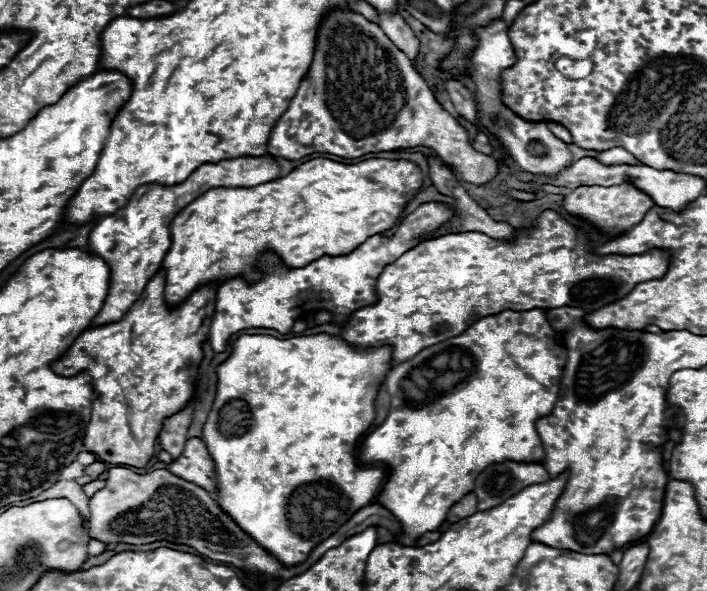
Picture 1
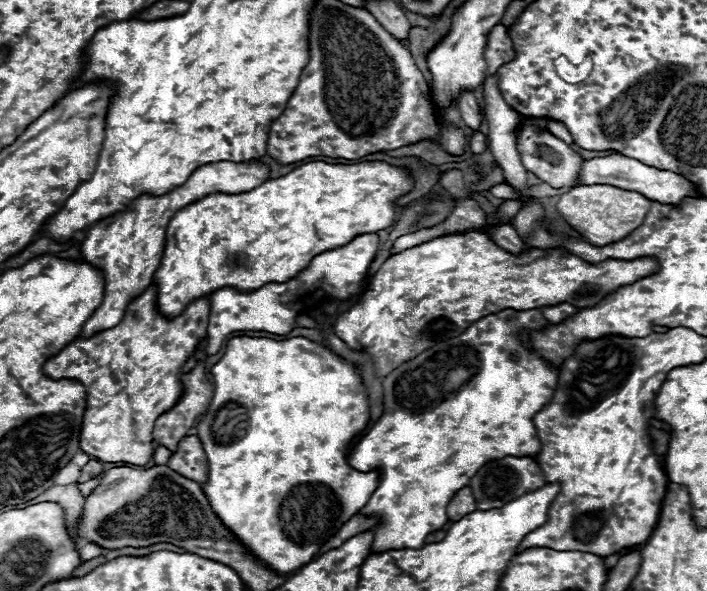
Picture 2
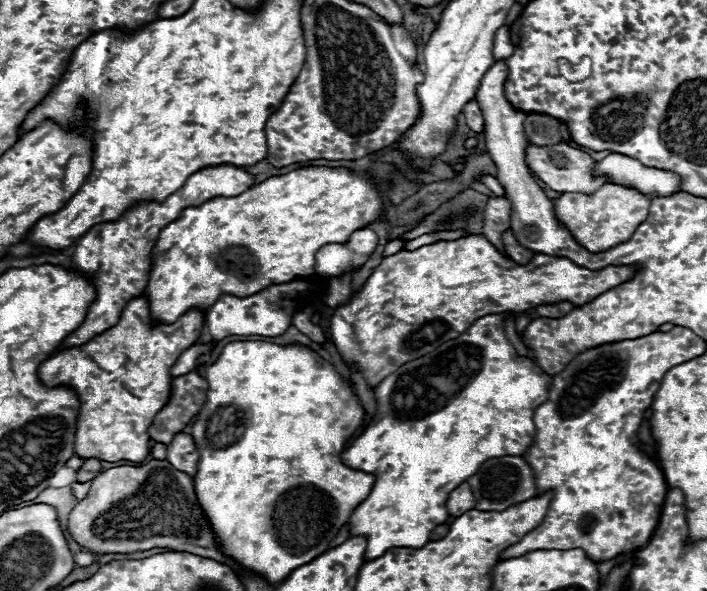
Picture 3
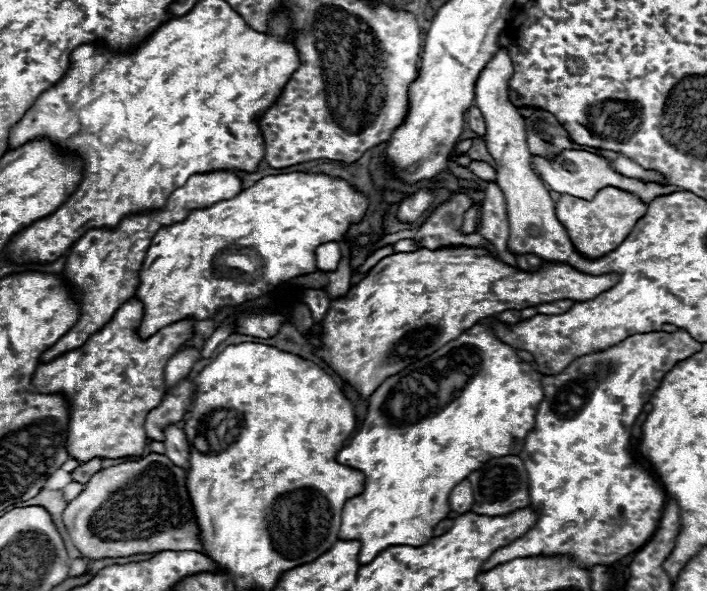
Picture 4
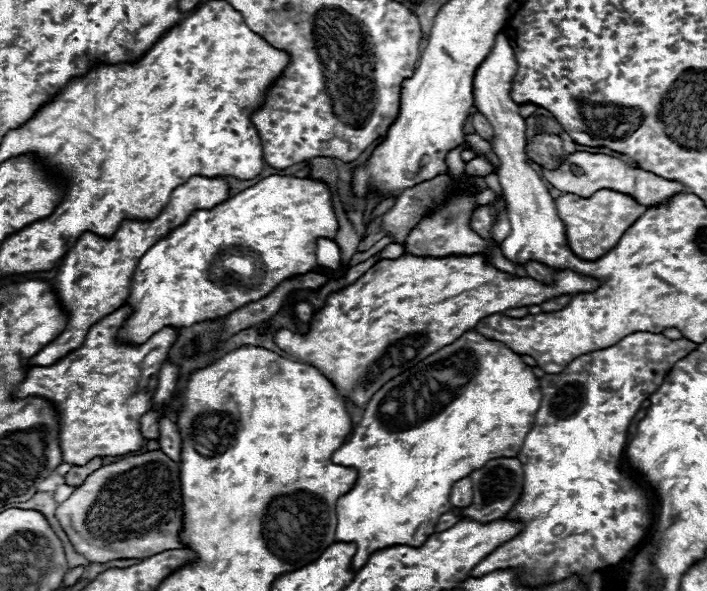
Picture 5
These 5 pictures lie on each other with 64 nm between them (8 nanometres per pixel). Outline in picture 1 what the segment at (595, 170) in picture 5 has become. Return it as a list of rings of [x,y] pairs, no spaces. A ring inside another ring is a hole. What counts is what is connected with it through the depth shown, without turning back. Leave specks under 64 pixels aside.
[[[494,20],[488,28],[478,28],[476,36],[480,38],[480,44],[474,52],[474,72],[472,72],[472,82],[476,86],[476,102],[480,108],[480,120],[488,130],[500,138],[516,158],[518,166],[526,172],[532,172],[536,176],[558,176],[564,168],[570,168],[574,164],[572,152],[568,150],[568,144],[556,138],[544,122],[530,122],[520,118],[518,114],[510,112],[502,104],[502,88],[500,88],[500,72],[504,68],[510,68],[516,58],[514,58],[514,48],[508,38],[508,26],[504,20]]]

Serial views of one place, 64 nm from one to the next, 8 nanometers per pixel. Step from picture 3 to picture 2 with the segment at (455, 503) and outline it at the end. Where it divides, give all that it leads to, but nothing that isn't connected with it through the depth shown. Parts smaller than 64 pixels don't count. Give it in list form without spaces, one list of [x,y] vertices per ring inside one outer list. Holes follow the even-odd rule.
[[[464,486],[450,500],[450,504],[448,504],[448,518],[450,520],[460,520],[462,516],[466,516],[468,512],[474,512],[474,510],[476,510],[476,500],[472,496],[472,490],[468,486]]]

